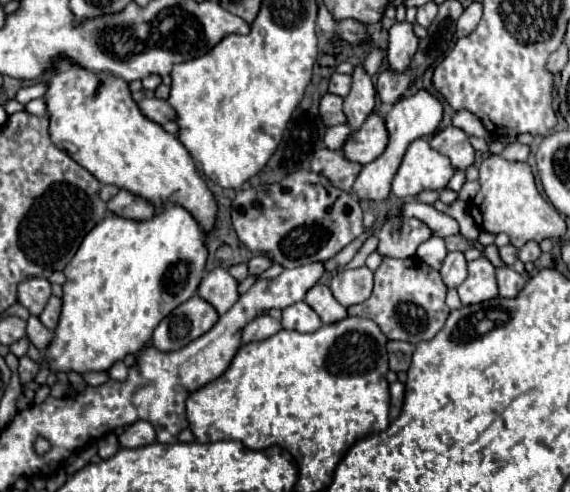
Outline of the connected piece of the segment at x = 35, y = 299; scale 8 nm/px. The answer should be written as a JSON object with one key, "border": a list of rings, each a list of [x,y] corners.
{"border":[[[30,277],[18,285],[18,303],[22,303],[30,315],[40,315],[48,297],[50,297],[50,283],[44,277]]]}

